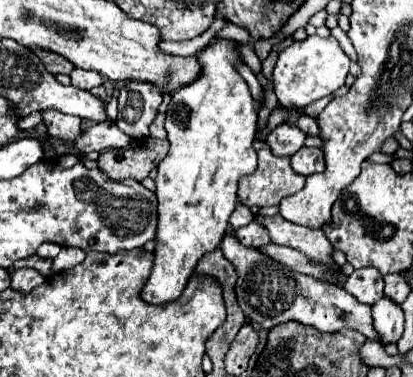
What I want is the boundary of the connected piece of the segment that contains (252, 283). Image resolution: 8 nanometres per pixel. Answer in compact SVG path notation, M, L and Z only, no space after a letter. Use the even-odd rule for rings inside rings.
M233 227L227 229L221 249L239 273L239 281L235 285L239 307L251 321L257 321L263 329L271 329L279 323L295 319L299 323L313 325L323 333L355 329L355 331L363 333L367 339L379 341L379 333L373 327L371 307L367 307L367 303L357 303L357 299L351 293L347 293L341 285L319 283L317 279L311 279L309 275L293 273L291 269L287 269L281 263L275 263L273 259L263 255L259 249L243 247L235 239Z

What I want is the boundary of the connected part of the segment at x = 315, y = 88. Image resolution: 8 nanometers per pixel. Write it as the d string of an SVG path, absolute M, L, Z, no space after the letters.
M311 35L303 41L293 41L279 53L273 71L273 89L279 99L279 105L301 109L339 89L345 83L347 73L349 73L349 57L343 53L335 37L321 39L319 35Z

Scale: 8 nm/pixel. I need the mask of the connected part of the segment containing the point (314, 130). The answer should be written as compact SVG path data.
M301 116L296 121L295 124L299 129L305 132L307 135L319 135L319 127L317 125L316 119L308 117L308 116Z

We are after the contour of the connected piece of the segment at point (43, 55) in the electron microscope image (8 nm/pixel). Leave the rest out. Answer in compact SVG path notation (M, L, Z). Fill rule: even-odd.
M37 49L35 53L37 53L37 57L43 61L43 65L47 67L47 71L53 73L53 75L57 75L57 73L69 75L69 73L75 69L75 65L73 65L71 61L67 61L65 57L61 57L61 55L57 55L57 53L43 51L43 49Z

